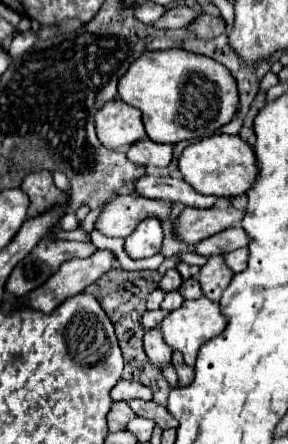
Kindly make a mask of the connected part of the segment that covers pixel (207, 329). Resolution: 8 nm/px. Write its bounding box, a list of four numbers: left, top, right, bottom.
[161,296,227,366]

